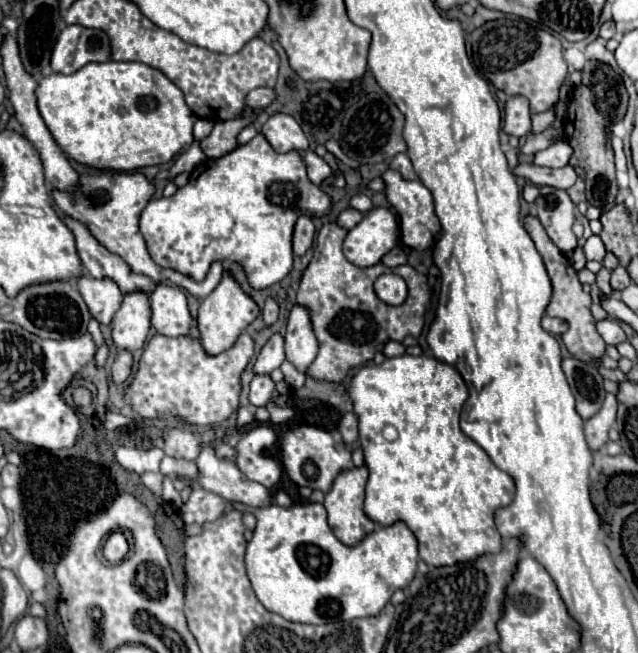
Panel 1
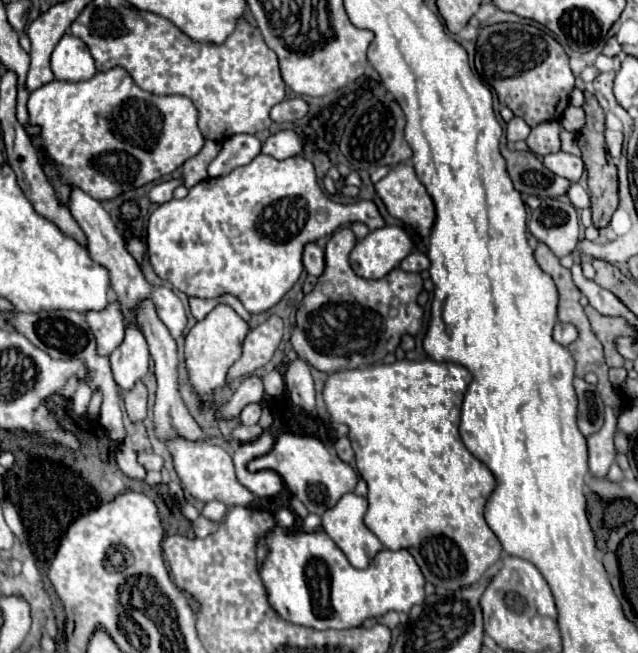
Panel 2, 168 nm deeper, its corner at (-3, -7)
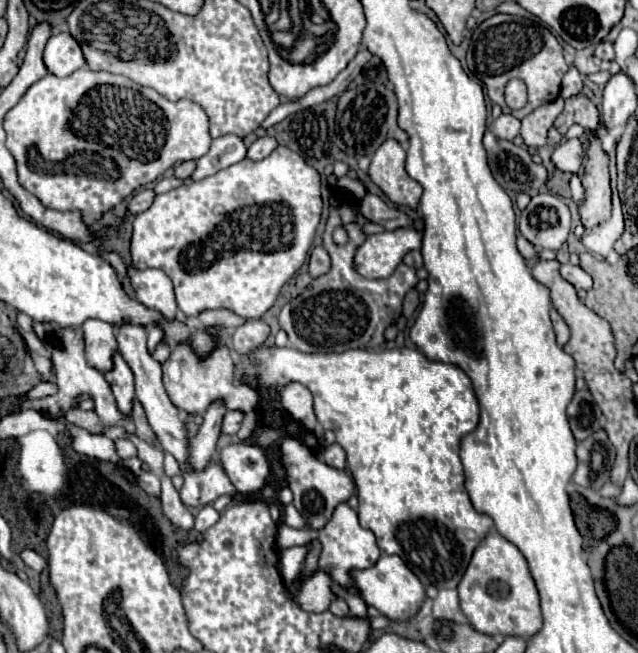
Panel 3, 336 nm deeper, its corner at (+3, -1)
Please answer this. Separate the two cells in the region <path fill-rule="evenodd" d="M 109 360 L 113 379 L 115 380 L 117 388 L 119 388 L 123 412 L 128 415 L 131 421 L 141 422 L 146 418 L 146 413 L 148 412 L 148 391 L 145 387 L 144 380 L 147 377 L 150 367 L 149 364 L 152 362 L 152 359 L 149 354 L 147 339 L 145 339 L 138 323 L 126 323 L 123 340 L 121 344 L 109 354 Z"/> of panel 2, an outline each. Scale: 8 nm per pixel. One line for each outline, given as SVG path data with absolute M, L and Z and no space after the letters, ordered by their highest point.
M126 323L123 340L109 354L109 360L113 379L119 390L130 389L135 381L145 380L152 359L147 339L138 323Z
M144 380L135 381L134 386L127 390L119 390L123 412L128 415L131 421L141 422L146 418L147 409L147 388Z

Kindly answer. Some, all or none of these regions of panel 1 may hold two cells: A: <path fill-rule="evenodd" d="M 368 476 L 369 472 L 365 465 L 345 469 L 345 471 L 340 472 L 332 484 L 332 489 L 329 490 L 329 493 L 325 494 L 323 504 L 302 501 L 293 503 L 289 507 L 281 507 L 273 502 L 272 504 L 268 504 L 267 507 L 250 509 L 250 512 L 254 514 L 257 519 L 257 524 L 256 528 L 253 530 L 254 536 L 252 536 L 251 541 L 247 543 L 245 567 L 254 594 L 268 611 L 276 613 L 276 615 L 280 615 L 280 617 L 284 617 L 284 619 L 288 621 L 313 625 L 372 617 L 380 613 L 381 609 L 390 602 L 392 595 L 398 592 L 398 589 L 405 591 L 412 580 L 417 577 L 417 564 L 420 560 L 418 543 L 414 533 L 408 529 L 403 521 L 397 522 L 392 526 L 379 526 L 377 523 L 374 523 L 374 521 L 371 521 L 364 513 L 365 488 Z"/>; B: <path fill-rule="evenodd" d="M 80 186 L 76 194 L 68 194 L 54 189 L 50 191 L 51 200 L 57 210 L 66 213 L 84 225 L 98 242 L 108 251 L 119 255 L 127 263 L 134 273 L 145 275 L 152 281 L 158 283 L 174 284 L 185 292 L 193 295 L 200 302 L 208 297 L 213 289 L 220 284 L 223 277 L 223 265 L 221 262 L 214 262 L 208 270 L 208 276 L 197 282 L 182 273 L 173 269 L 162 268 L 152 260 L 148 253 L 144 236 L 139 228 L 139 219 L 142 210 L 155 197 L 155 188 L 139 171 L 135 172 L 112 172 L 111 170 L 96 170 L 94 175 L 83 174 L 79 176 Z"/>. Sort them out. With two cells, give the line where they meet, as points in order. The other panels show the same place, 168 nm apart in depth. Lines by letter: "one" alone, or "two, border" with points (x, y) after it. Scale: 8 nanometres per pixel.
A: two, border (323, 503), (327, 525), (348, 546), (360, 542), (377, 525)
B: one

